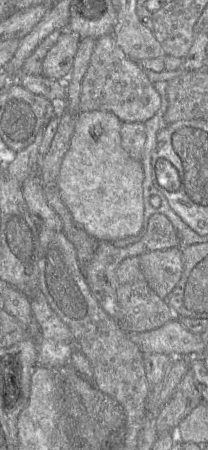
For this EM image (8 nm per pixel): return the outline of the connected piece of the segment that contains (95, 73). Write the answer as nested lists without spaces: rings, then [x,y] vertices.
[[[113,34],[98,38],[82,82],[81,112],[107,111],[115,114],[122,122],[144,123],[156,114],[160,105],[160,94],[154,84],[144,69],[118,46]]]

